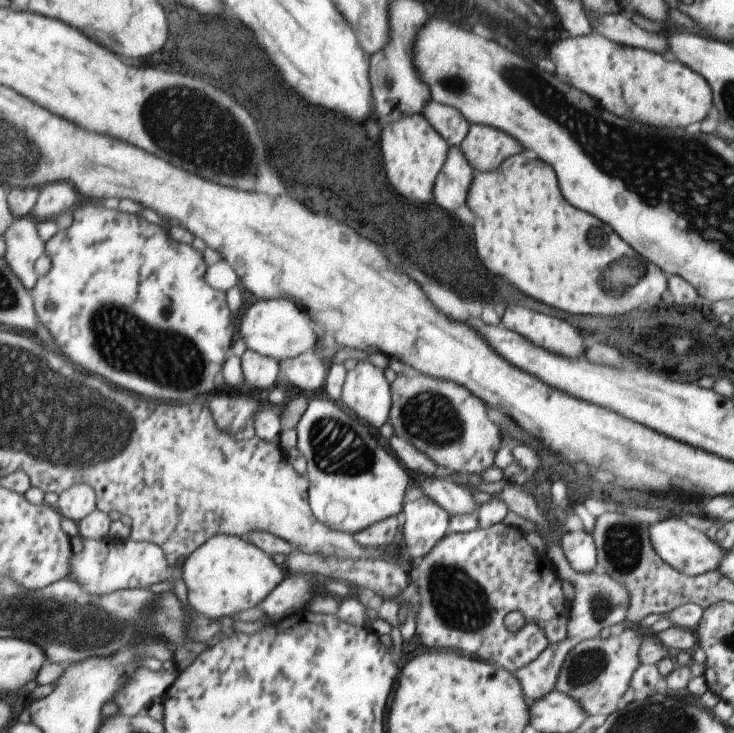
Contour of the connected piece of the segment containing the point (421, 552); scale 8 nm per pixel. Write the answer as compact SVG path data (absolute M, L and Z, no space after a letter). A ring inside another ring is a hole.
M422 496L404 504L402 542L412 562L429 555L443 540L448 528L448 512L430 497Z

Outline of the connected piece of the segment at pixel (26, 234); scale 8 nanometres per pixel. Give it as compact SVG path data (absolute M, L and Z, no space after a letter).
M30 217L17 218L9 231L4 234L8 240L8 252L5 259L22 278L28 290L34 290L40 274L38 274L38 260L46 254L48 243L40 236L38 223Z

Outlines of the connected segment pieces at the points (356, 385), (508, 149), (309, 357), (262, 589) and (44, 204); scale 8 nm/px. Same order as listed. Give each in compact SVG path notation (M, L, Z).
M369 361L358 362L354 369L346 374L346 381L342 390L341 404L350 408L353 415L360 416L362 420L368 420L374 428L381 428L388 422L393 408L393 398L390 398L390 384L384 378L384 369L376 368Z
M481 124L470 125L460 148L470 166L480 172L499 168L506 158L522 152L522 146L503 129Z
M313 350L304 355L281 362L283 383L296 386L308 392L322 390L328 380L328 366L319 351Z
M217 535L182 564L190 590L191 606L198 613L219 621L261 606L287 580L284 568L270 553L255 546L247 537Z
M70 182L50 184L44 192L41 192L34 214L39 221L56 219L66 210L72 210L76 206L78 198L80 196Z

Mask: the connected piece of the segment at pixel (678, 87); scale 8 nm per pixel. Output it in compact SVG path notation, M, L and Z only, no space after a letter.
M592 31L588 36L568 36L560 37L552 46L550 46L550 59L556 66L556 74L566 78L574 88L580 88L582 92L588 92L590 96L596 96L604 108L610 112L616 112L616 116L624 116L630 120L640 120L646 124L654 126L688 126L692 122L700 122L710 114L712 106L712 92L708 82L700 76L694 74L688 66L684 66L678 60L666 60L664 56L656 52L648 52L648 49L632 48L632 46L622 46L616 44L616 41L608 40L600 34Z

